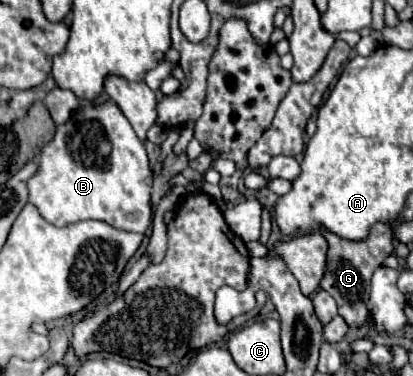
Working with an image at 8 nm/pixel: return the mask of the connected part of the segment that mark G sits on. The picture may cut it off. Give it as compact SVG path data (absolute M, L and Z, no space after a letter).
M377 223L365 241L347 241L325 229L321 229L321 233L329 243L327 273L321 281L321 289L325 289L337 301L339 315L345 319L349 329L357 331L363 325L371 323L371 313L367 311L367 299L369 299L369 291L371 291L369 281L371 281L371 275L375 273L375 269L379 269L383 265L383 259L393 253L391 225Z

